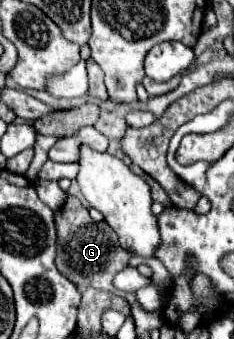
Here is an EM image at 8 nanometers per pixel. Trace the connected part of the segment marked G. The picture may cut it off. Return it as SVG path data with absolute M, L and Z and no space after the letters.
M66 196L64 204L54 212L54 220L58 234L56 268L60 270L60 274L74 282L80 290L92 286L96 290L108 290L120 296L120 292L112 284L112 278L130 264L132 254L120 246L118 234L110 228L110 224L106 220L94 222L76 196Z

